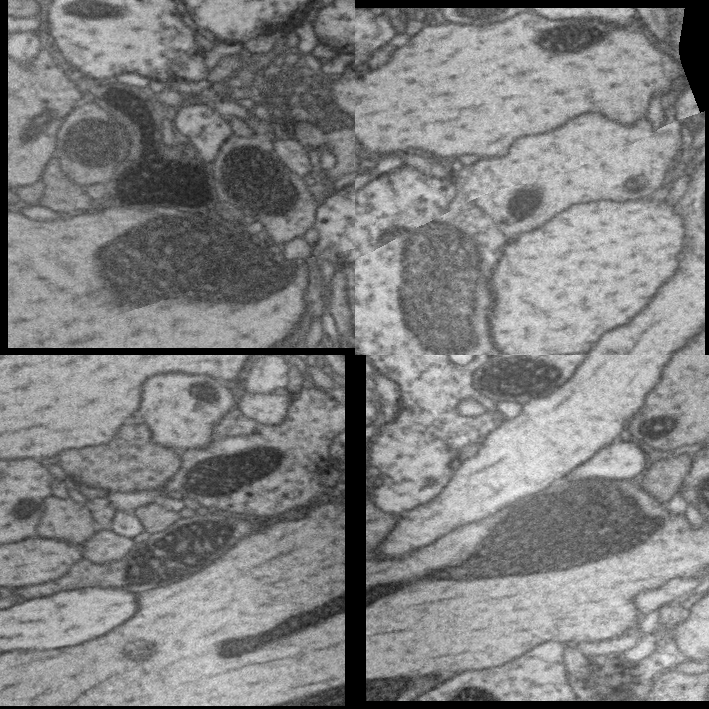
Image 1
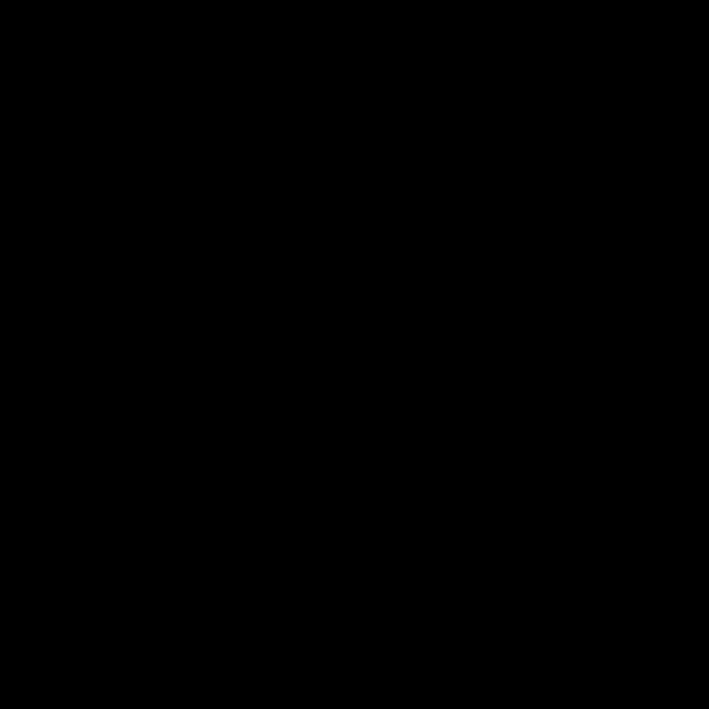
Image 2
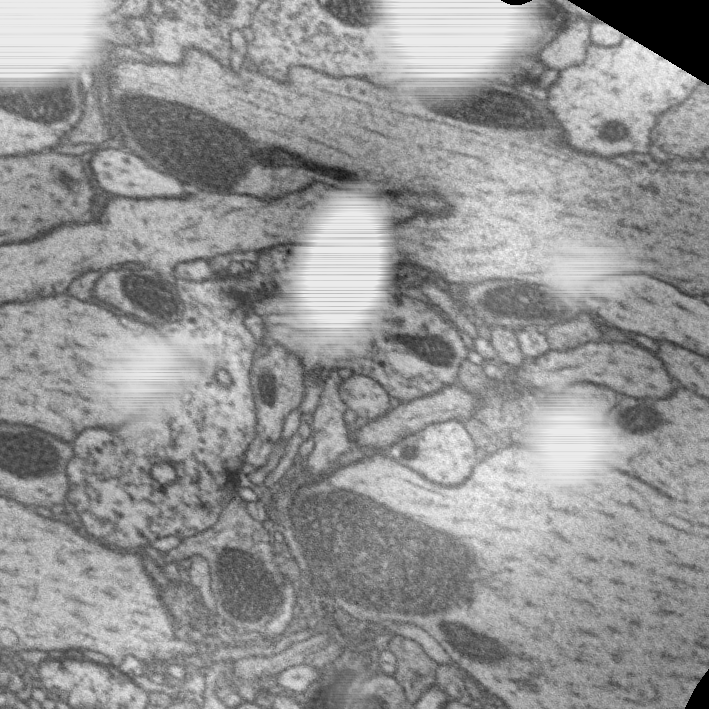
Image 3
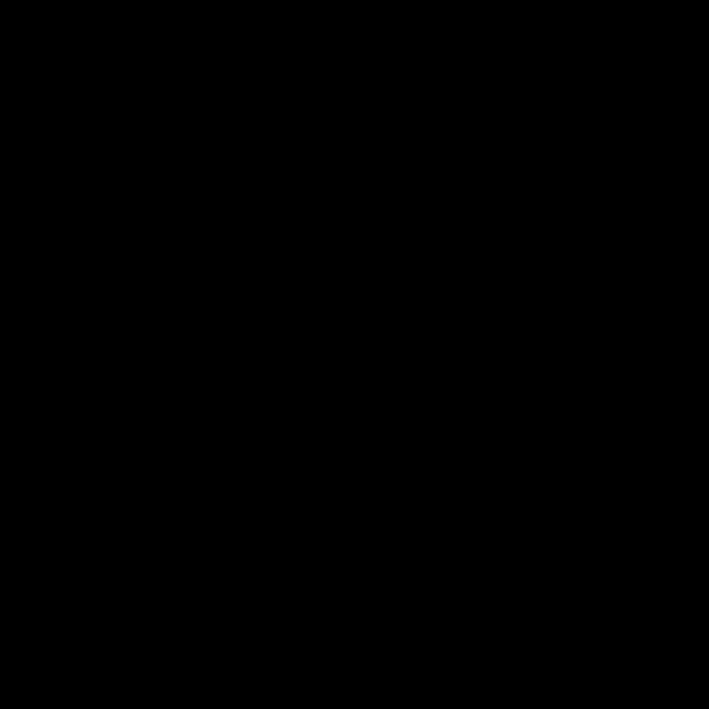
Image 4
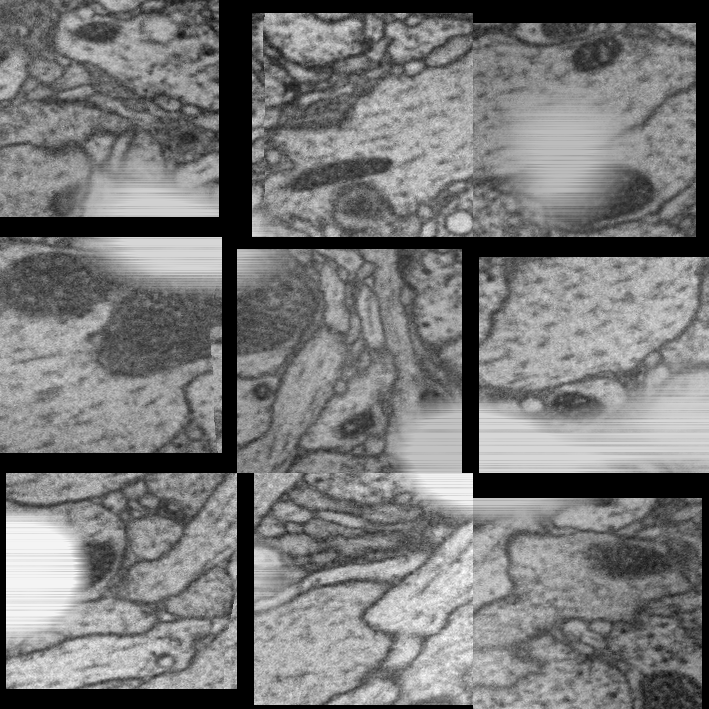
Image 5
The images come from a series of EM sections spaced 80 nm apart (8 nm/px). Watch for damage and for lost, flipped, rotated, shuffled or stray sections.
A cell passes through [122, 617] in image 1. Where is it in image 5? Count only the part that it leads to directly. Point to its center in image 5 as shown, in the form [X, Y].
[20, 680]

